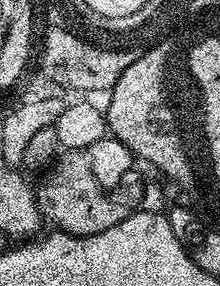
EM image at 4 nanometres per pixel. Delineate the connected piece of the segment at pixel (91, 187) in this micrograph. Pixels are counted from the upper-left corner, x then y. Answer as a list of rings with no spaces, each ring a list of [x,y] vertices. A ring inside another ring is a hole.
[[[62,150],[58,157],[54,159],[52,165],[41,175],[42,183],[37,183],[34,198],[38,201],[38,209],[43,217],[54,227],[60,224],[66,226],[84,226],[84,224],[94,224],[96,228],[68,228],[68,234],[72,235],[92,235],[102,232],[112,226],[112,222],[118,224],[118,218],[124,217],[122,206],[137,206],[139,210],[147,210],[150,206],[164,206],[164,196],[162,190],[156,183],[150,182],[145,186],[142,182],[126,180],[117,187],[115,194],[109,194],[109,189],[104,188],[103,183],[92,176],[89,157],[80,150]],[[80,206],[96,206],[96,210],[90,210],[86,216],[84,208]]]

